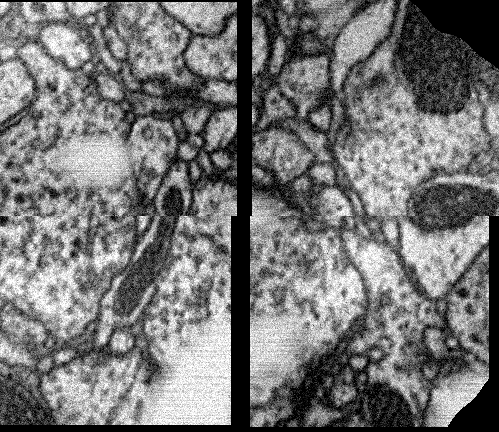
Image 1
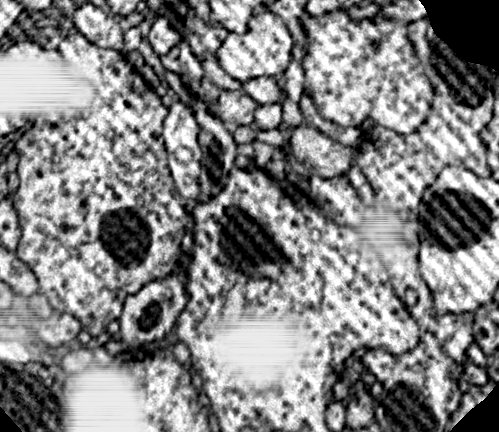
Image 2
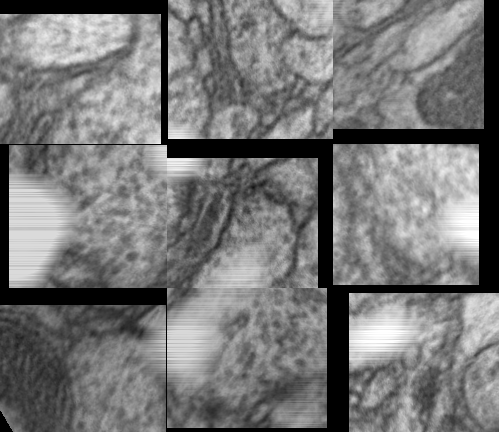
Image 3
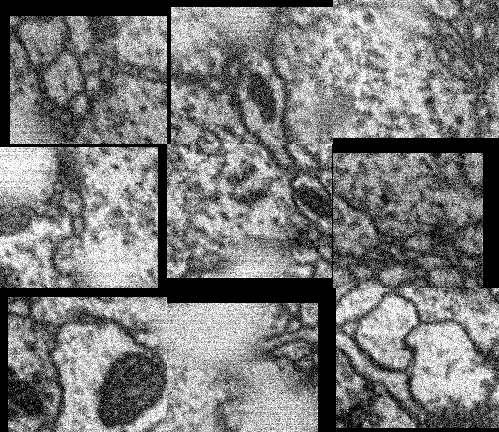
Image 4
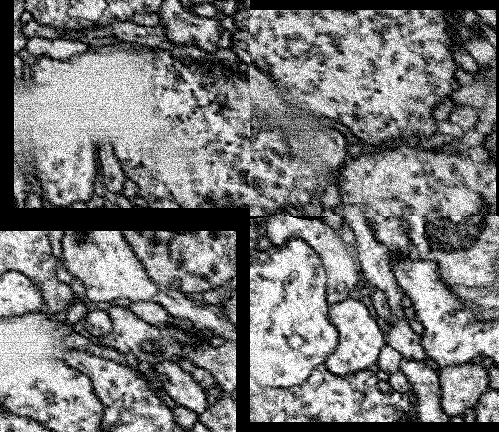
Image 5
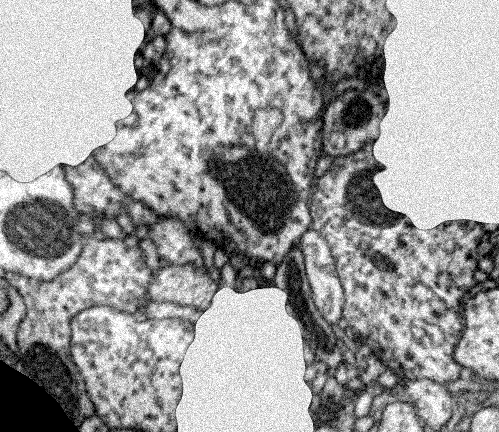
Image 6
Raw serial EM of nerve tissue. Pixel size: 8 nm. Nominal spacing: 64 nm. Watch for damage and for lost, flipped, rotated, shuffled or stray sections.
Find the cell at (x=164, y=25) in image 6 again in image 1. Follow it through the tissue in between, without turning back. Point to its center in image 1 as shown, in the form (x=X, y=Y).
(x=316, y=414)

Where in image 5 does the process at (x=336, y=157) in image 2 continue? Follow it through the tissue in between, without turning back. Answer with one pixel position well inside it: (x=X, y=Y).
(x=461, y=384)

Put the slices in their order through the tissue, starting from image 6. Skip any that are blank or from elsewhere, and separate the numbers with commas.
6, 2, 4, 1, 3, 5

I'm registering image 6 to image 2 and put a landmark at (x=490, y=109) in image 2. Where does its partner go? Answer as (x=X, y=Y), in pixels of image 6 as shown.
(x=13, y=334)

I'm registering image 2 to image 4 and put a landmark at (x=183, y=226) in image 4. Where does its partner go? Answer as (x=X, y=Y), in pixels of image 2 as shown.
(x=318, y=264)

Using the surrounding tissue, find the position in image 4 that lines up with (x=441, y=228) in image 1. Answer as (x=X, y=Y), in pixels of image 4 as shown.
(x=107, y=381)

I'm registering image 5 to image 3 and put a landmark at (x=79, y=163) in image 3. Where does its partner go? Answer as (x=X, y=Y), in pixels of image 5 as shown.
(x=183, y=186)

